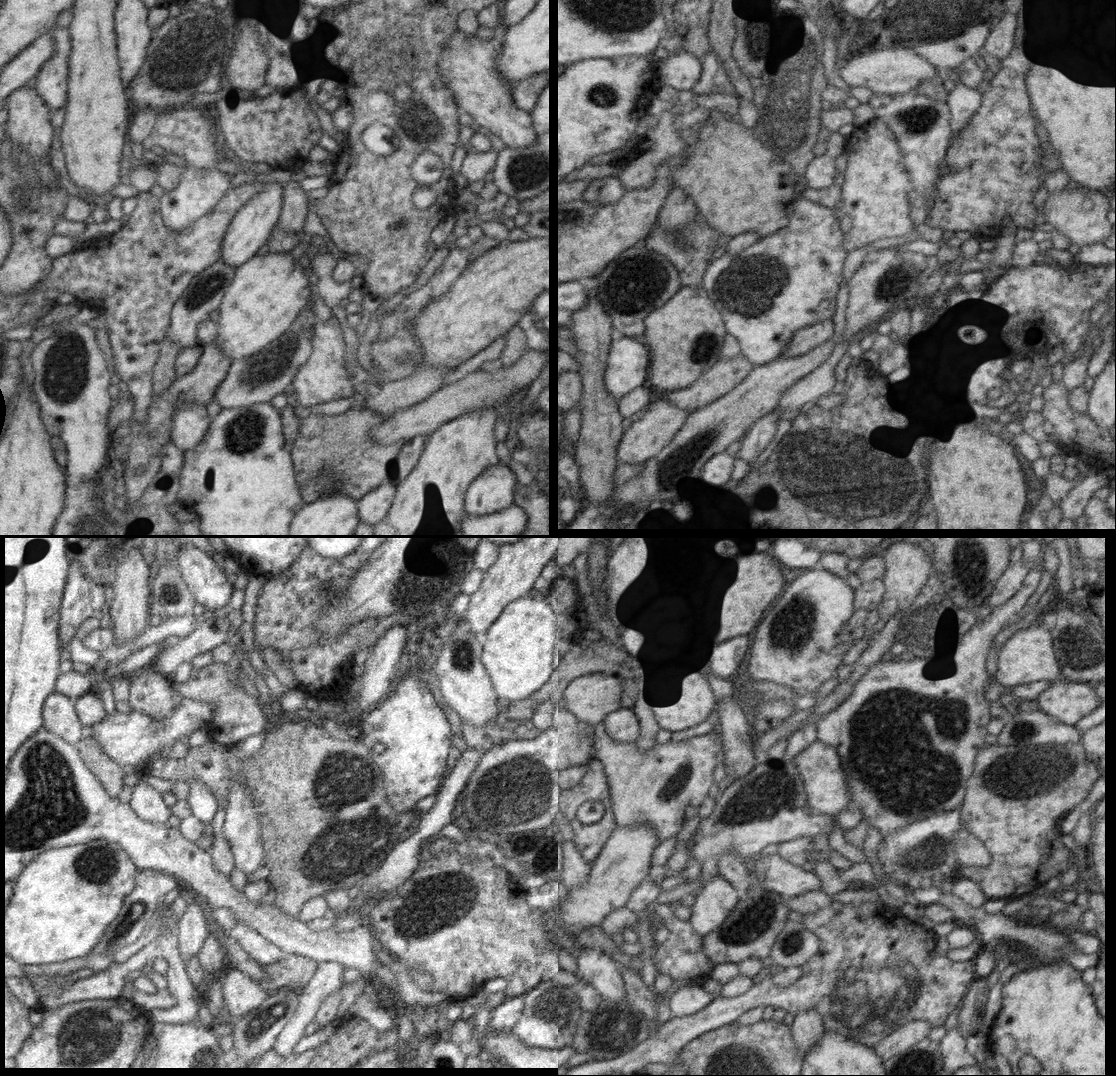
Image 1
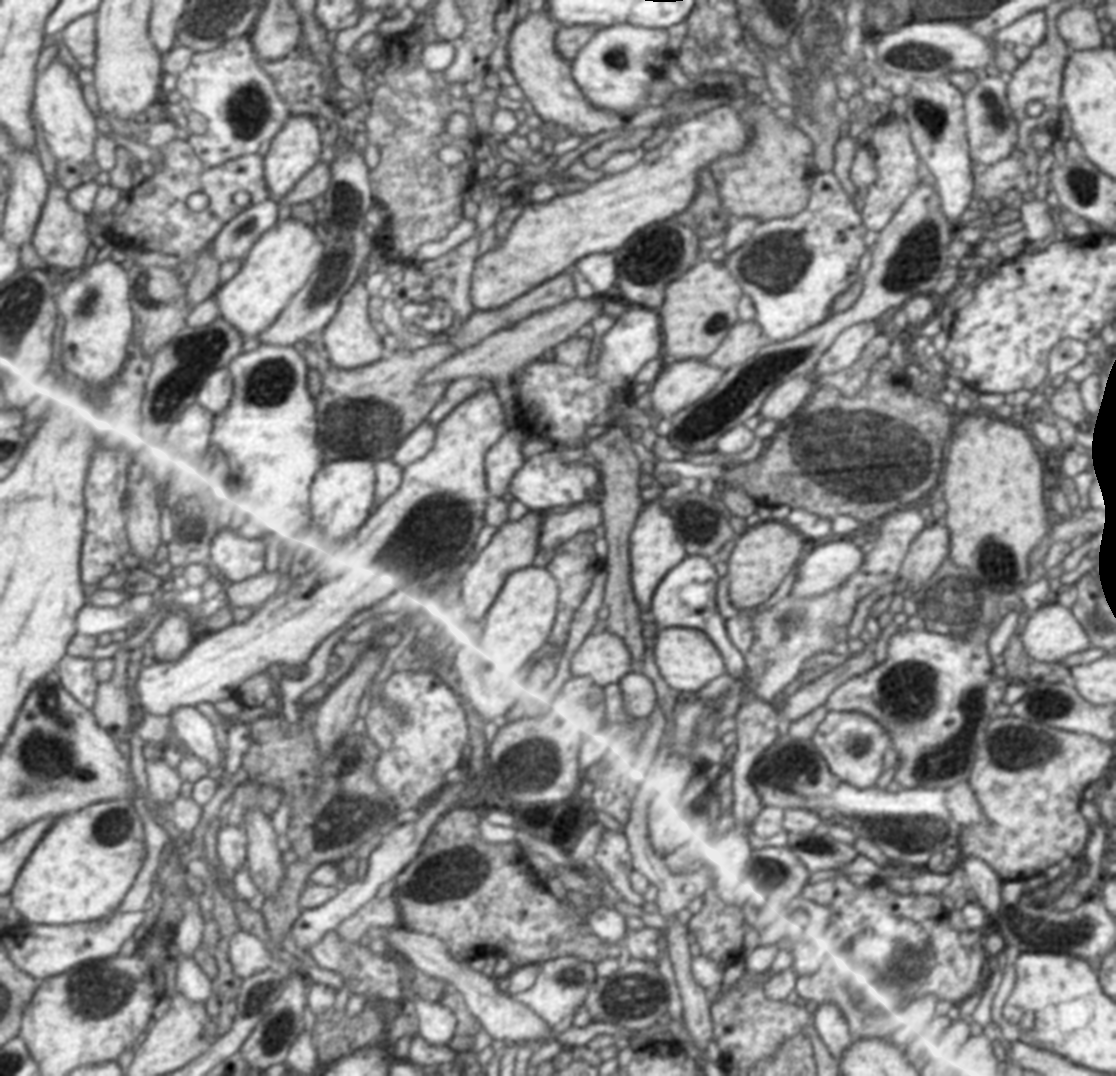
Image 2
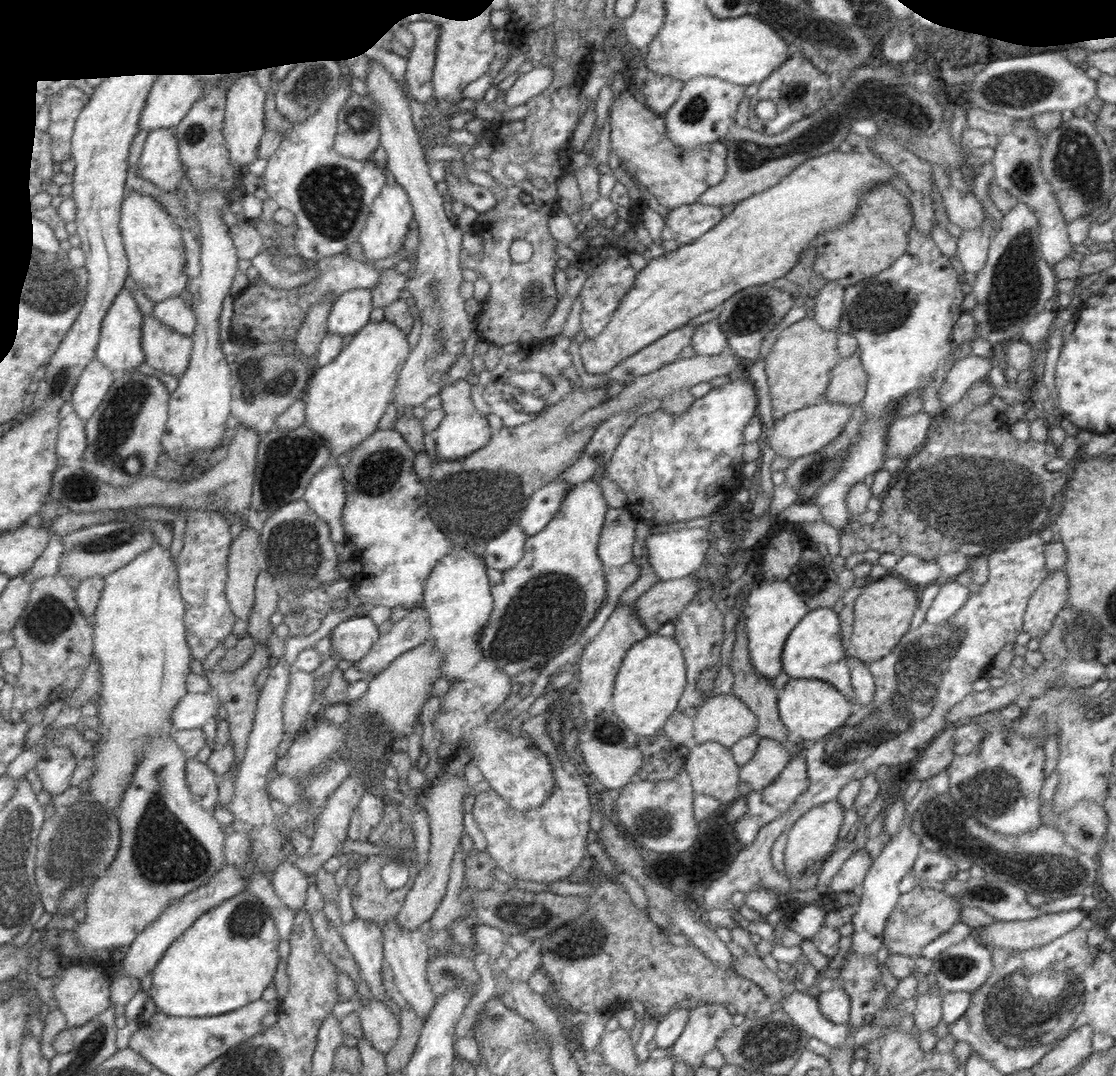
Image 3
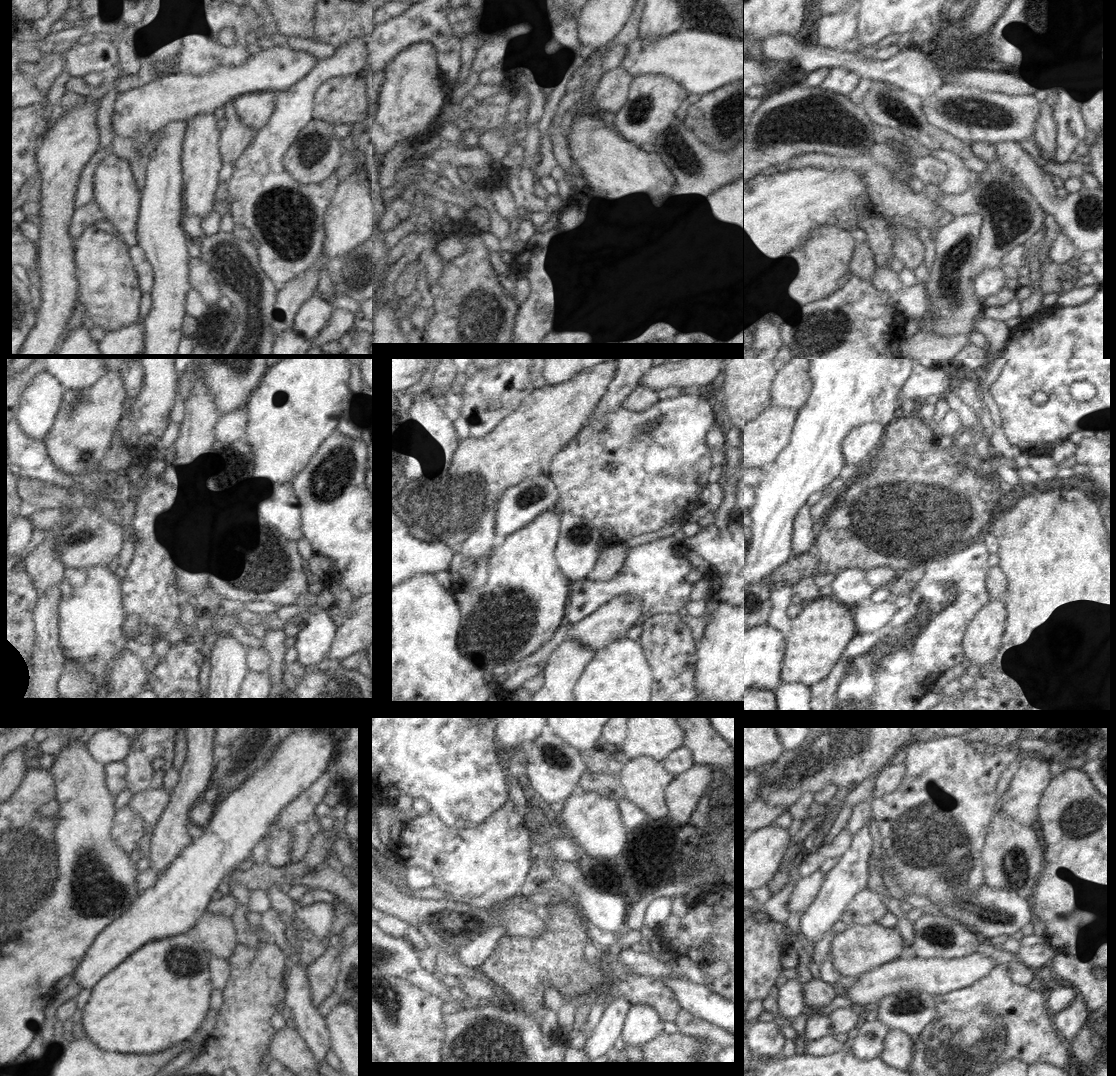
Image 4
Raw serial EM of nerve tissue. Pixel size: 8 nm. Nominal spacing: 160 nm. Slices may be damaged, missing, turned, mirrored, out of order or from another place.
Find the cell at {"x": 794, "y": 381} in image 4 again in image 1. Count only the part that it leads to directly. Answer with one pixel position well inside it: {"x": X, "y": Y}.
{"x": 724, "y": 374}

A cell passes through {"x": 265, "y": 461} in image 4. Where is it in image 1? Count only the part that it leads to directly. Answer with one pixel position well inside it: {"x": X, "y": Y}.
{"x": 267, "y": 291}

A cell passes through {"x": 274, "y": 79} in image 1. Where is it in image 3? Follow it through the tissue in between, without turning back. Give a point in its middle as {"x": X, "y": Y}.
{"x": 419, "y": 69}

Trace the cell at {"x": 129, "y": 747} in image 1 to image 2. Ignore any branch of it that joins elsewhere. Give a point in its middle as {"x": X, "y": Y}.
{"x": 423, "y": 531}

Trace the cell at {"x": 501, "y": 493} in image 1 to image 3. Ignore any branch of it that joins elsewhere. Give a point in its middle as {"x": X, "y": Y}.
{"x": 614, "y": 548}

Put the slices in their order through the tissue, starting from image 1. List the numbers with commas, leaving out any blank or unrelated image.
1, 2, 3, 4

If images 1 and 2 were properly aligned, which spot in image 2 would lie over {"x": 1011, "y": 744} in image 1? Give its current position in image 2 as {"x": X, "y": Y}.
{"x": 1027, "y": 718}

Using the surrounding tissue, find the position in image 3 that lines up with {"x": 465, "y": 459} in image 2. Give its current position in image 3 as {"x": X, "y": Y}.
{"x": 580, "y": 532}

